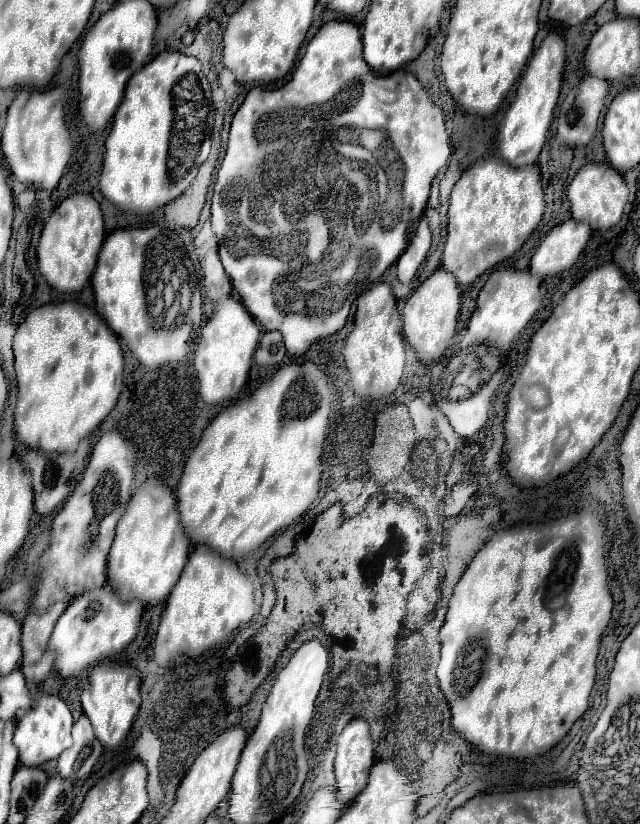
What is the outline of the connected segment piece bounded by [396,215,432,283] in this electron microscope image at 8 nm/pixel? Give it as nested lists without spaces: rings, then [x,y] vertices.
[[[422,215],[420,219],[420,225],[414,233],[414,237],[410,239],[406,251],[400,255],[396,267],[398,267],[398,279],[402,283],[410,283],[412,277],[416,275],[420,263],[426,259],[428,255],[428,249],[430,249],[430,239],[432,239],[432,233],[430,233],[430,227],[428,227],[428,219]]]

